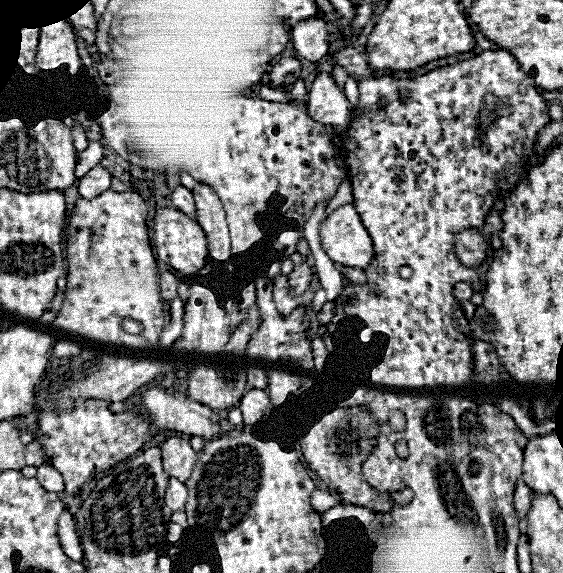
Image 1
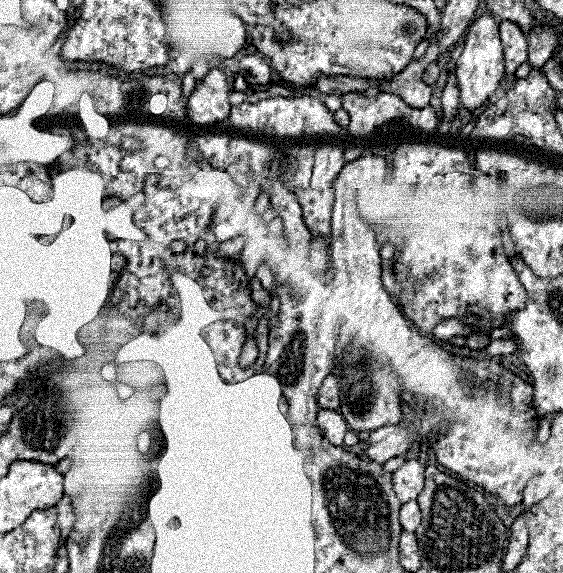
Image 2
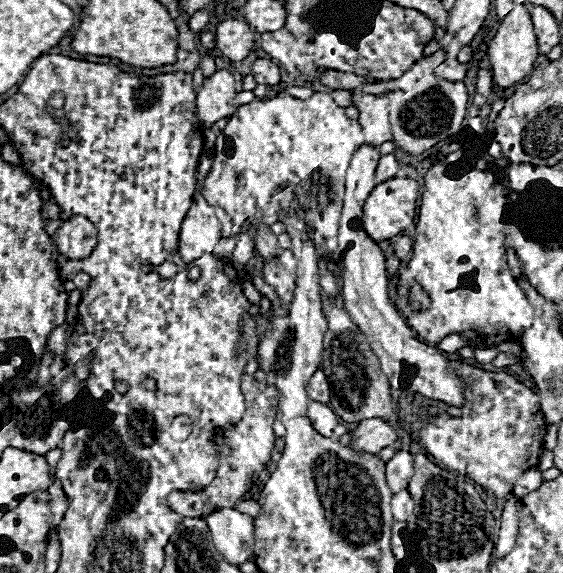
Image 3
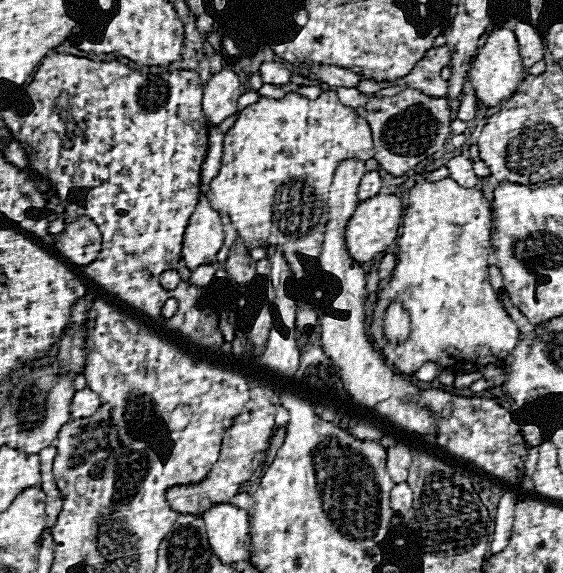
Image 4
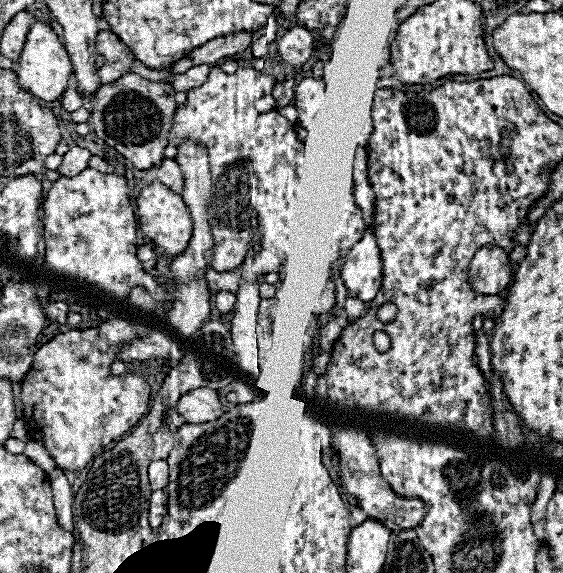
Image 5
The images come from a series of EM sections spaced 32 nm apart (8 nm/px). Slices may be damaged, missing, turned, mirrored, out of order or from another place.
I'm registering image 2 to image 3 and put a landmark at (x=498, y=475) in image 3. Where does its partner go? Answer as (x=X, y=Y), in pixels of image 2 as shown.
(x=508, y=485)

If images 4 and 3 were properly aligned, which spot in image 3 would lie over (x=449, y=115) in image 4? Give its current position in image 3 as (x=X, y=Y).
(x=465, y=97)

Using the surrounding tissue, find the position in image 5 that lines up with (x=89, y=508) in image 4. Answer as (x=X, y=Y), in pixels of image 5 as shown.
(x=504, y=522)

